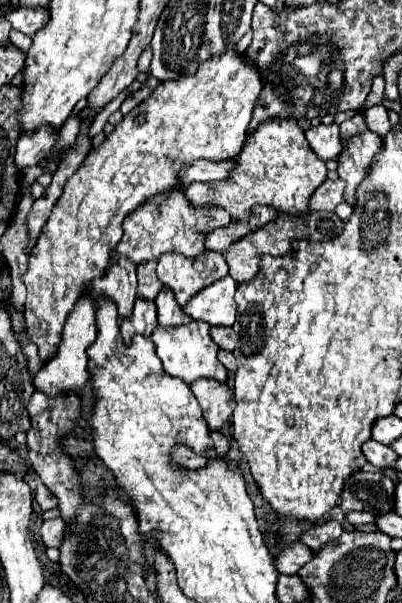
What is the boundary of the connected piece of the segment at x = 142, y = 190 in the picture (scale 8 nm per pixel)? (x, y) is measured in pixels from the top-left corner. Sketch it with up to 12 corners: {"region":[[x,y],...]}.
{"region":[[234,45],[162,81],[90,149],[32,247],[44,361],[124,217],[234,159],[260,95]]}

